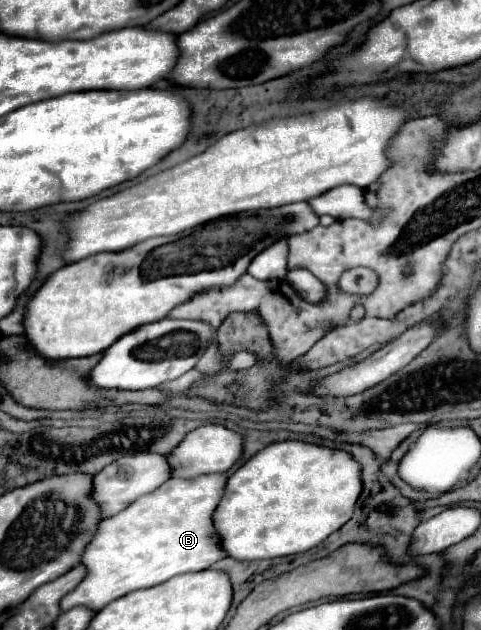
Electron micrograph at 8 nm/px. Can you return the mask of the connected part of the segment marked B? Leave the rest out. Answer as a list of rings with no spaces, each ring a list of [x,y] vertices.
[[[227,474],[171,478],[153,494],[145,494],[129,508],[105,518],[93,546],[85,550],[85,562],[81,562],[87,566],[89,578],[61,600],[60,609],[67,612],[73,606],[89,606],[101,610],[133,590],[157,586],[179,574],[207,570],[223,560],[227,554],[213,524],[213,512],[225,494],[227,480]]]

